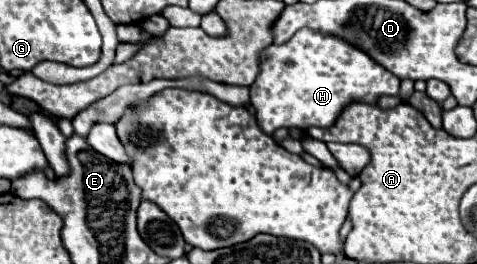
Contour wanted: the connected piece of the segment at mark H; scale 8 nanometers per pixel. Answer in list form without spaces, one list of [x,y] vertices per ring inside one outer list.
[[[299,29],[287,43],[283,45],[269,45],[261,53],[259,63],[259,75],[255,83],[251,85],[251,105],[257,113],[259,127],[273,135],[275,129],[287,127],[287,129],[307,129],[307,127],[331,127],[339,113],[349,105],[351,101],[365,101],[365,103],[377,103],[377,97],[381,95],[397,95],[401,79],[395,77],[391,71],[381,67],[377,61],[373,61],[365,51],[351,45],[349,41],[319,33],[313,29]]]

